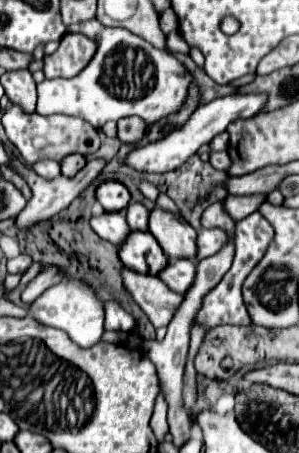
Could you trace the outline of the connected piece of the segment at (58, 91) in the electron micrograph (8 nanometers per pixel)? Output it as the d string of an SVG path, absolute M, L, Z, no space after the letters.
M96 18L74 24L68 30L82 32L84 36L96 40L98 50L88 66L74 78L46 78L40 82L36 112L80 116L94 128L102 128L108 120L120 120L132 114L152 124L182 106L192 78L184 64L180 64L168 50L150 46L150 42L138 38L130 30L108 28Z

